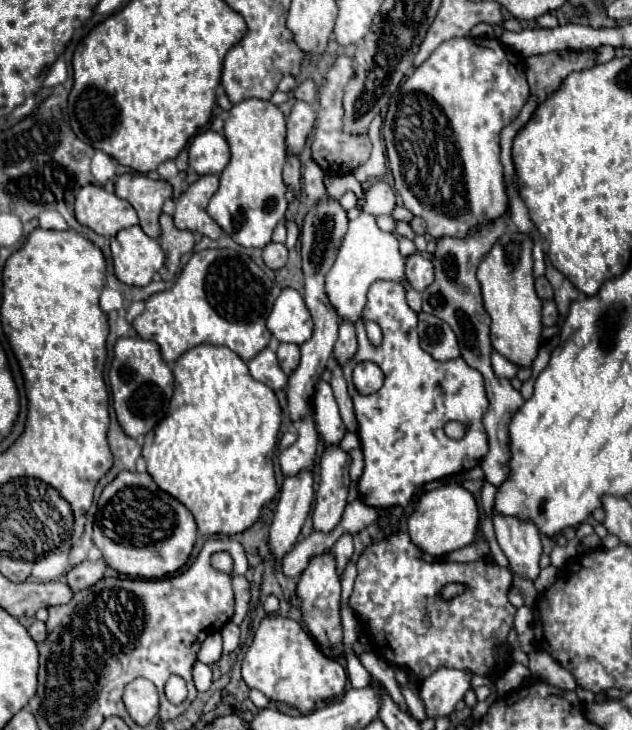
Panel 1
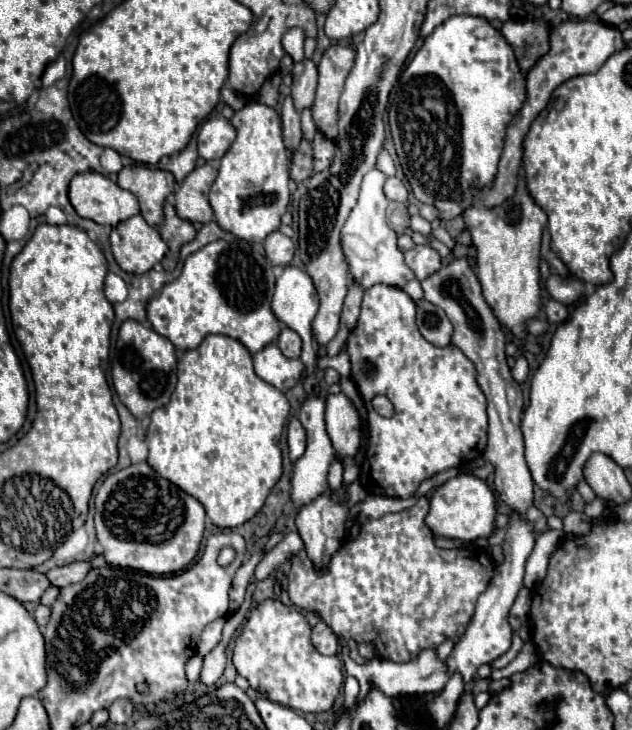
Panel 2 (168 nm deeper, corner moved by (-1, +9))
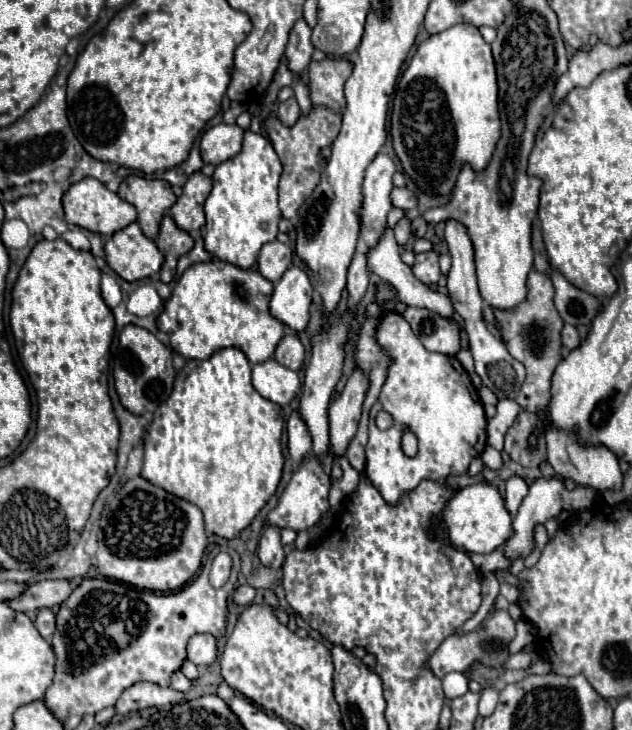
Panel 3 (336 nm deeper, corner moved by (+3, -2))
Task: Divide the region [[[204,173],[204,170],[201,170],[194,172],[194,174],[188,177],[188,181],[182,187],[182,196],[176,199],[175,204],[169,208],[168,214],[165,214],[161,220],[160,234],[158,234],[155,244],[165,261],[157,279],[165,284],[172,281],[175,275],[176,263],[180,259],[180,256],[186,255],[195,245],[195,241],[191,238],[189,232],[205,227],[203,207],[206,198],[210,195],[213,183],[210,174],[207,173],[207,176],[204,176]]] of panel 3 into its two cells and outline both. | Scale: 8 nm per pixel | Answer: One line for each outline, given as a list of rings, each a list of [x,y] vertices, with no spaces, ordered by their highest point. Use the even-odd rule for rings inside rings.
[[[204,170],[194,172],[182,187],[182,196],[169,208],[168,214],[181,230],[191,232],[205,227],[204,202],[212,190],[210,174],[204,176]]]
[[[165,214],[161,220],[160,234],[158,234],[155,244],[165,260],[157,279],[168,284],[175,275],[176,263],[180,256],[190,252],[195,241],[191,238],[189,232],[185,232],[185,230],[176,226],[171,215]]]

